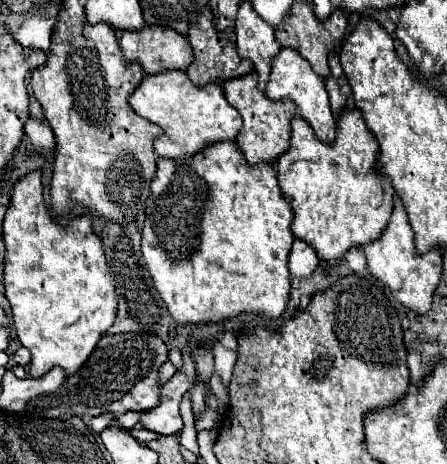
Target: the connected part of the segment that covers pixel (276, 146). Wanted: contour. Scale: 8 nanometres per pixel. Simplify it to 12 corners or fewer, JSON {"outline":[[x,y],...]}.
{"outline":[[256,73],[228,79],[228,103],[244,125],[236,137],[250,165],[290,145],[296,105],[268,99]]}

